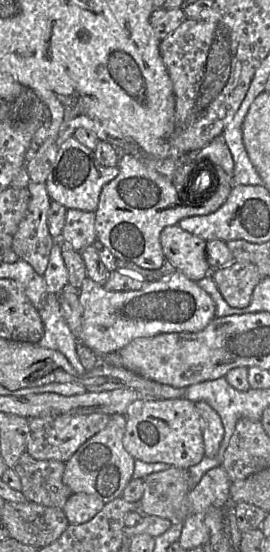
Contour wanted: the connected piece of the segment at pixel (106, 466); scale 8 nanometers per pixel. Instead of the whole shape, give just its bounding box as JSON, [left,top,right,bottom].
[63,414,136,503]

